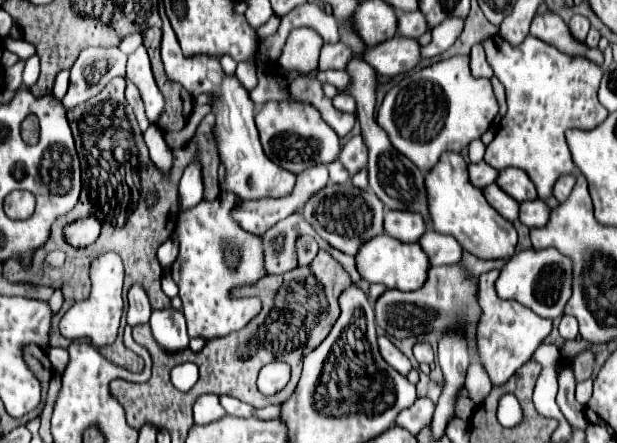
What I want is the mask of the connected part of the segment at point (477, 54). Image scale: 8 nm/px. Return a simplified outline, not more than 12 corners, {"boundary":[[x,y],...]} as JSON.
{"boundary":[[482,43],[470,53],[470,69],[476,77],[492,77]]}

